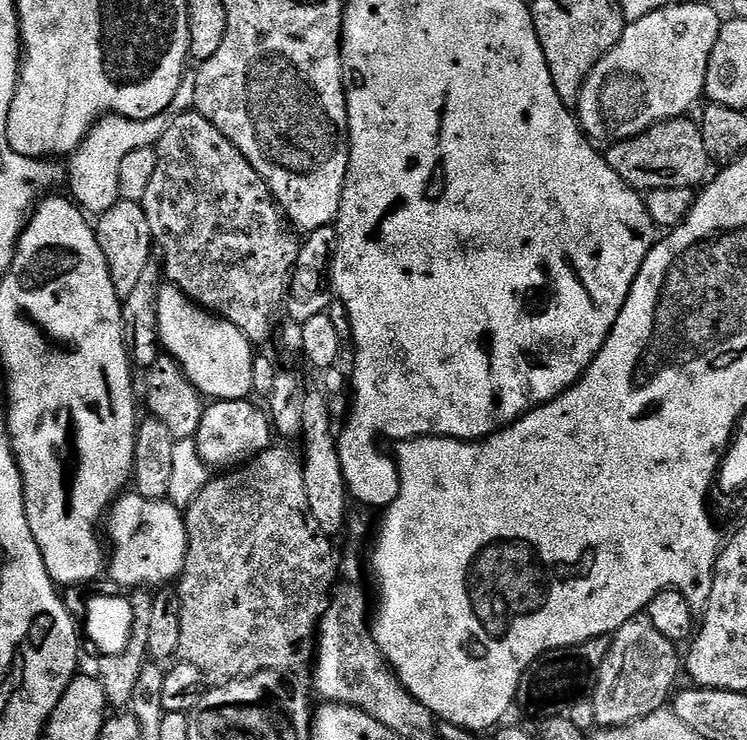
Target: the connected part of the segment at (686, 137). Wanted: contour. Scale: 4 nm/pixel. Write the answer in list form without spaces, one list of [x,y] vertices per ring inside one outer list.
[[[692,118],[663,120],[661,124],[647,128],[645,132],[629,140],[619,140],[617,144],[607,149],[606,159],[608,165],[631,188],[635,188],[641,194],[659,188],[695,189],[705,183],[710,167],[706,142],[702,142],[700,125],[695,119],[692,121]]]

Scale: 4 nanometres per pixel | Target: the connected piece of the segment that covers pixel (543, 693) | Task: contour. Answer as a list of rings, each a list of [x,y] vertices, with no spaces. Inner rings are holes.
[[[601,638],[575,644],[573,648],[555,648],[544,652],[525,670],[520,679],[518,704],[532,716],[563,716],[574,702],[589,699],[600,678],[600,667],[608,653],[609,641]]]

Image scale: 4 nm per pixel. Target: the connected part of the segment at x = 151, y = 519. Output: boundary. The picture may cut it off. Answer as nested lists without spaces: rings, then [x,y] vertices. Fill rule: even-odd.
[[[135,490],[125,491],[106,517],[106,536],[110,541],[110,576],[112,572],[116,584],[168,586],[184,570],[188,549],[184,512],[167,499],[148,500]]]

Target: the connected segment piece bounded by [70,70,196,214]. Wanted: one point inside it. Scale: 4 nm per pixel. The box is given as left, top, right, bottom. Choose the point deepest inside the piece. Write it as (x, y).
(97, 161)

